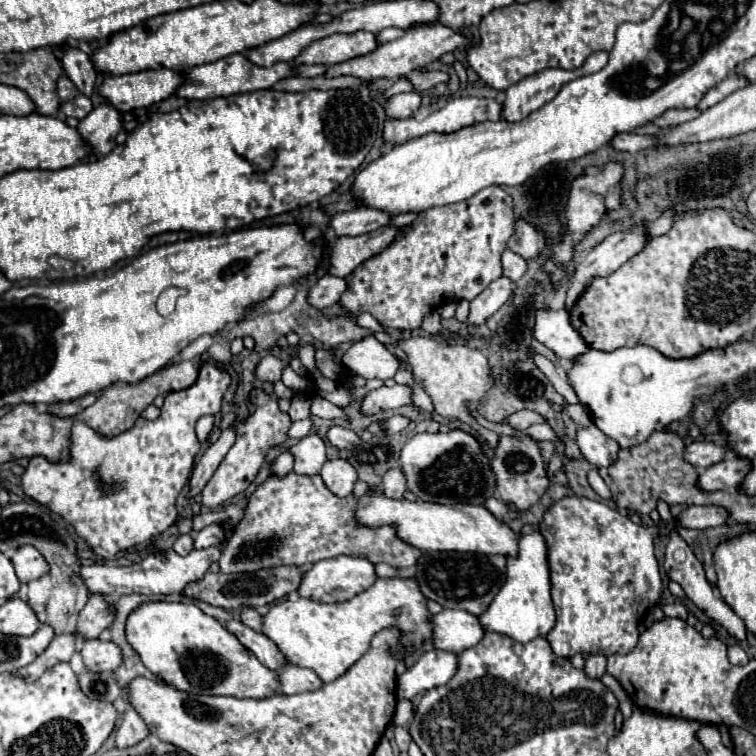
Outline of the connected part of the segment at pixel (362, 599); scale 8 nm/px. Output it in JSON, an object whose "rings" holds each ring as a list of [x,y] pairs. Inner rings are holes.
{"rings":[[[378,577],[374,585],[344,603],[320,603],[298,597],[296,601],[282,601],[270,607],[264,617],[262,633],[270,637],[292,665],[308,667],[316,675],[330,683],[338,679],[350,665],[354,665],[370,647],[376,633],[388,627],[396,627],[402,635],[390,649],[396,659],[406,659],[408,653],[418,651],[426,641],[432,641],[434,625],[430,621],[426,597],[422,597],[418,583],[408,577]]]}

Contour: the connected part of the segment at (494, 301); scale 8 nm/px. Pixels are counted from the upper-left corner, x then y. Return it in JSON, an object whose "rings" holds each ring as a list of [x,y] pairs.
{"rings":[[[500,277],[492,281],[478,297],[470,301],[470,319],[468,325],[480,325],[488,317],[492,317],[512,296],[512,281],[508,277]]]}

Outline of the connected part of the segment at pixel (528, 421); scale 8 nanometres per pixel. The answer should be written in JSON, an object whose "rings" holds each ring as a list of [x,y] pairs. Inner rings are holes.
{"rings":[[[528,409],[518,411],[518,413],[514,413],[514,415],[510,415],[510,417],[506,419],[506,423],[510,423],[510,425],[516,427],[516,429],[526,429],[528,425],[532,425],[532,423],[540,423],[540,421],[544,421],[544,419],[542,419],[538,413],[528,411]]]}

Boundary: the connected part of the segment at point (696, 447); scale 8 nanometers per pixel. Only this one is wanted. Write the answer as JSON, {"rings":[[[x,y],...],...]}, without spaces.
{"rings":[[[690,441],[686,445],[684,459],[688,463],[692,463],[696,469],[700,469],[700,467],[710,467],[710,465],[722,461],[726,451],[728,451],[726,445],[716,445],[712,441]]]}

